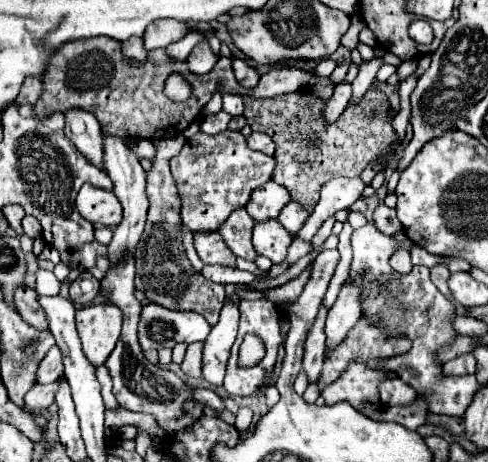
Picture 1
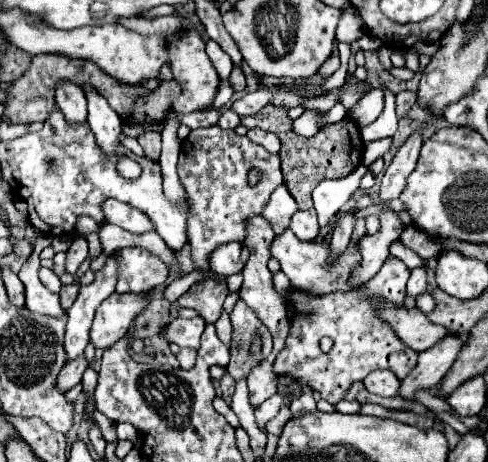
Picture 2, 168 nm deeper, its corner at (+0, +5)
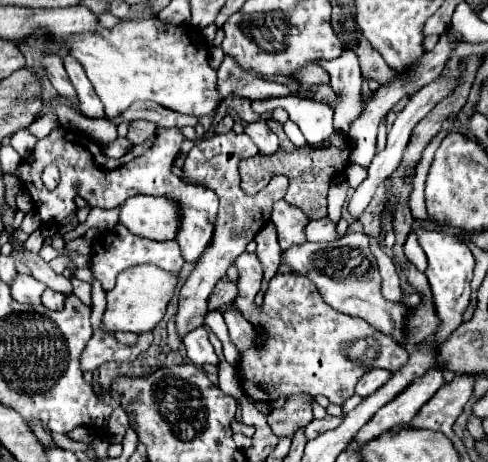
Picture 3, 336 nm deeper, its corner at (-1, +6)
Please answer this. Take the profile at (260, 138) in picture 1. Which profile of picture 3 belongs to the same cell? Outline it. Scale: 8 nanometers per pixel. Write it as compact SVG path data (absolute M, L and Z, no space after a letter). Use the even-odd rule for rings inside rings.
M264 119L246 125L244 133L252 137L252 141L258 145L260 153L264 153L264 155L272 155L278 149L278 137L270 131L270 127L266 125Z

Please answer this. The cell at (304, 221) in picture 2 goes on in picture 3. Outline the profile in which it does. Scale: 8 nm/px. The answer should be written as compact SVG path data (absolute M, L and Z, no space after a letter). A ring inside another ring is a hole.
M324 217L324 219L316 219L316 221L308 223L306 237L308 237L308 241L322 243L322 241L336 241L342 235L338 235L336 225L328 217Z

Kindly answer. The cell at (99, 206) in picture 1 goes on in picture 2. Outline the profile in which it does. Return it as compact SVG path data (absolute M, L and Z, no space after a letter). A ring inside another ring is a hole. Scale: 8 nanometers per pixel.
M107 198L103 202L103 214L105 214L105 220L109 224L115 224L115 226L121 226L133 234L141 234L141 232L147 232L147 230L153 230L153 224L151 220L141 212L141 210L135 210L131 208L129 204L123 204L119 200L113 200L113 198Z

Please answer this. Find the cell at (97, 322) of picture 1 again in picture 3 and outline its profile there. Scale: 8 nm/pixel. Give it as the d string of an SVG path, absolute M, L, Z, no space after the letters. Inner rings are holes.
M136 265L134 269L124 269L118 275L116 287L108 293L108 309L104 313L102 325L106 331L132 331L144 333L152 331L164 317L166 307L174 295L178 283L178 273L166 273L156 265Z

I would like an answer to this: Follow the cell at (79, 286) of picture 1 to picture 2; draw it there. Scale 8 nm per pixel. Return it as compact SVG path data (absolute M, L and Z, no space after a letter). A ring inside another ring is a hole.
M77 282L61 288L59 296L61 296L61 306L63 306L65 310L69 310L69 308L71 308L71 304L77 300L77 292L79 292L79 288L81 288L81 286L79 286Z

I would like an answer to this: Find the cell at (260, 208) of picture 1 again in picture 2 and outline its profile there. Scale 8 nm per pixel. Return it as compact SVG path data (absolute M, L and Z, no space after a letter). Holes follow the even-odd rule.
M281 184L281 186L277 186L277 190L271 194L269 202L265 204L263 216L271 224L273 232L281 234L289 226L289 218L295 214L293 210L297 210L297 202L293 202L293 196L289 194L287 186Z

